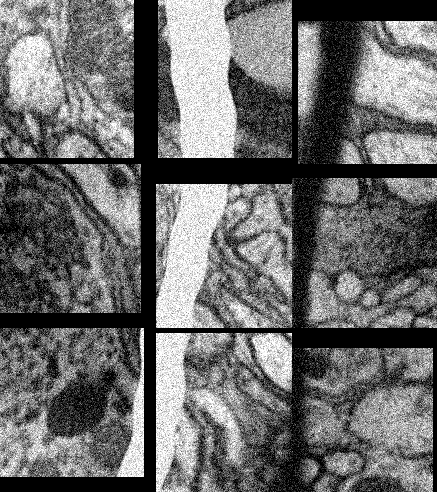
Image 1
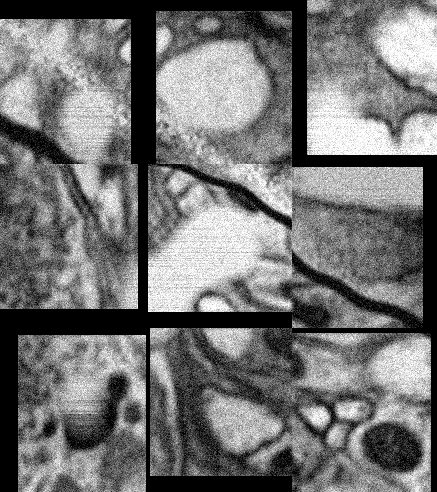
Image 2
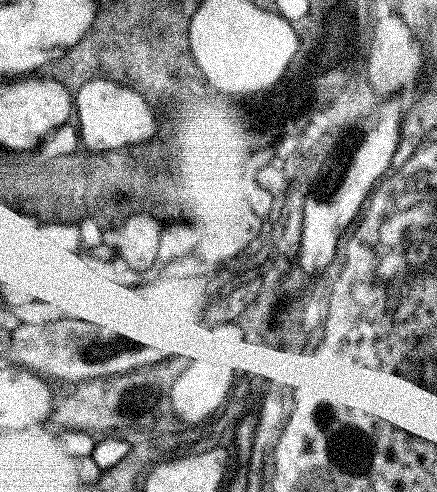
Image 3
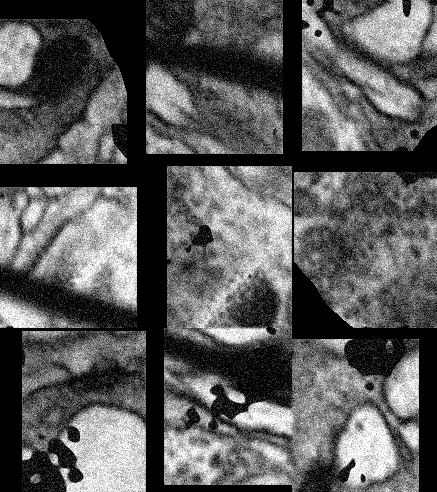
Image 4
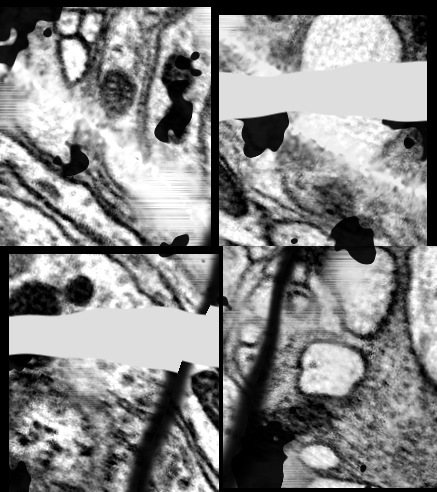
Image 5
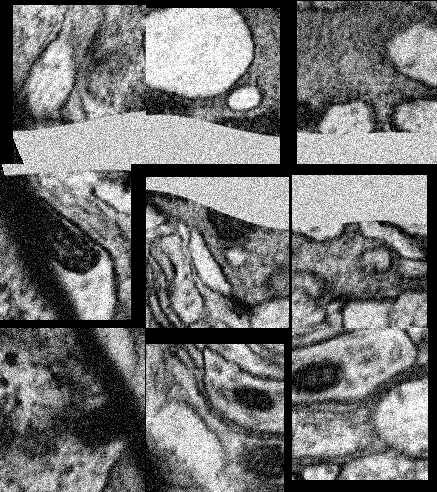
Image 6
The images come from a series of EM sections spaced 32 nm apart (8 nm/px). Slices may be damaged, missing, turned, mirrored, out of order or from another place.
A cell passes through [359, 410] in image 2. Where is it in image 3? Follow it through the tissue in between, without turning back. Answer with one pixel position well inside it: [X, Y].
[73, 445]

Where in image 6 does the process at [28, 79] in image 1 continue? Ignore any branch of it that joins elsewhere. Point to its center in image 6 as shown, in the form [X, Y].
[50, 82]

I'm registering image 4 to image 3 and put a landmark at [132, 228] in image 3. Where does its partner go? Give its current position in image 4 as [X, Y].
[277, 46]

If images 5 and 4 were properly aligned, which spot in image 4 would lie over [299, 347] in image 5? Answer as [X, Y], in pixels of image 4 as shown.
[395, 477]

